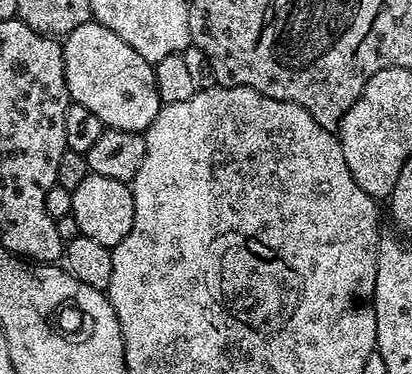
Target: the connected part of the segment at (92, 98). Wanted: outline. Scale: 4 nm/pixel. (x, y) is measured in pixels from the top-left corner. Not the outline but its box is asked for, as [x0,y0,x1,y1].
[61,21,163,133]

